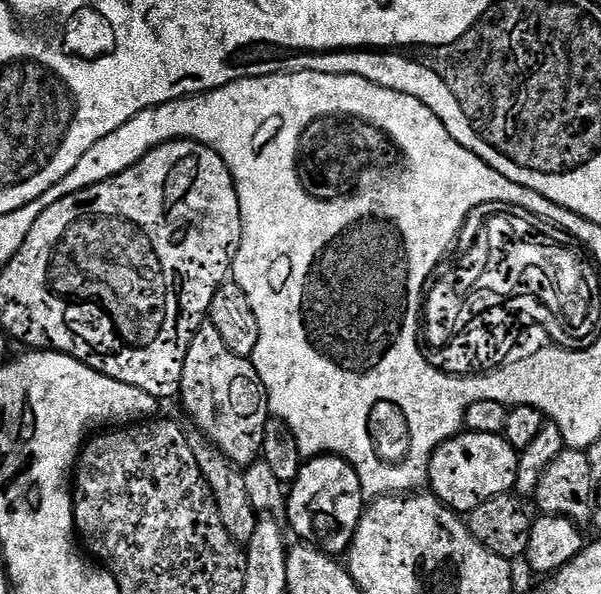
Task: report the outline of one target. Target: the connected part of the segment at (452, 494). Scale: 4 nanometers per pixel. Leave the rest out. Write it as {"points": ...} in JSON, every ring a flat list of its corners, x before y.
{"points":[[466,430,460,431,459,435,451,436,445,442,441,442,436,446,434,452,431,454,431,460,427,464,427,484,429,485,430,491,439,499,440,505,452,508,455,512,463,512,462,514,469,514,489,498,494,496,501,496,510,493,515,488,515,479,519,477,519,452,507,441,506,436,502,434,481,434,480,432,468,432]]}

